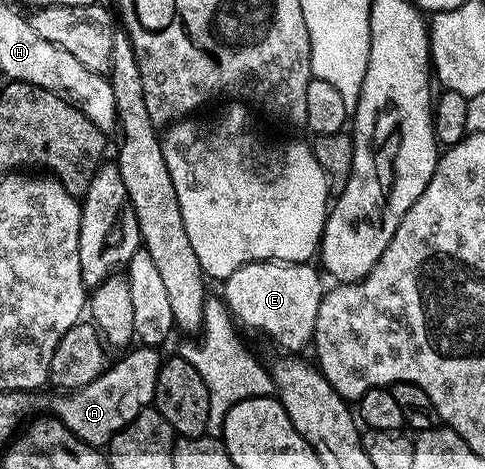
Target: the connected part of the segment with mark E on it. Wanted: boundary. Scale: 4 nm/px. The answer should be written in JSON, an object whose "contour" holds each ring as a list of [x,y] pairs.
{"contour":[[[250,262],[237,268],[237,272],[233,272],[233,276],[229,276],[222,283],[221,297],[227,303],[232,319],[244,331],[256,330],[257,333],[264,334],[269,341],[276,342],[283,352],[303,352],[299,350],[306,346],[308,349],[312,345],[317,324],[317,308],[321,308],[325,293],[325,285],[319,279],[320,271],[315,271],[313,267],[314,265],[302,262]]]}

